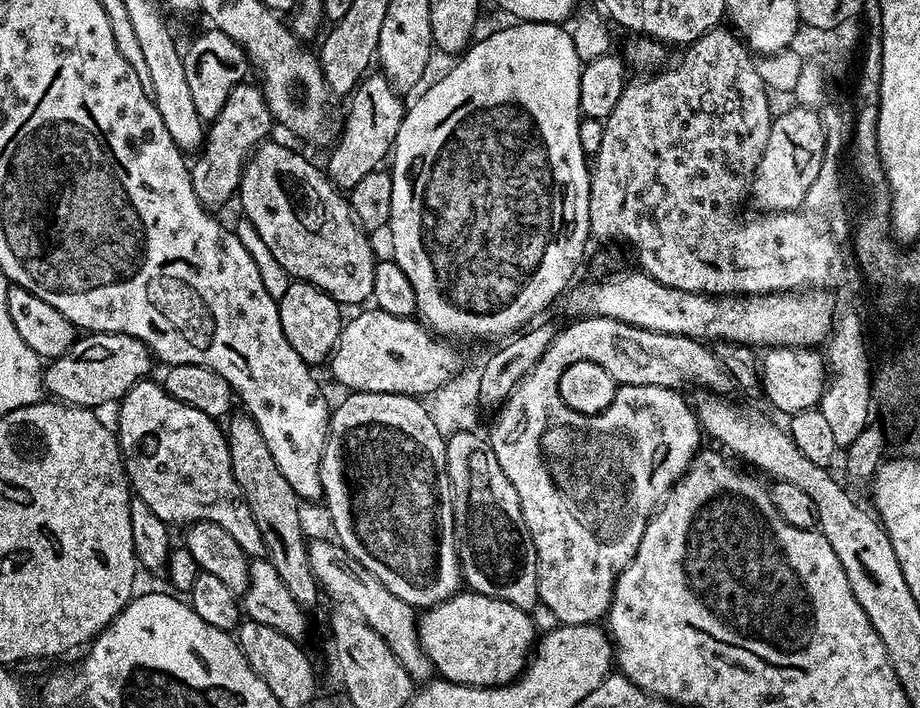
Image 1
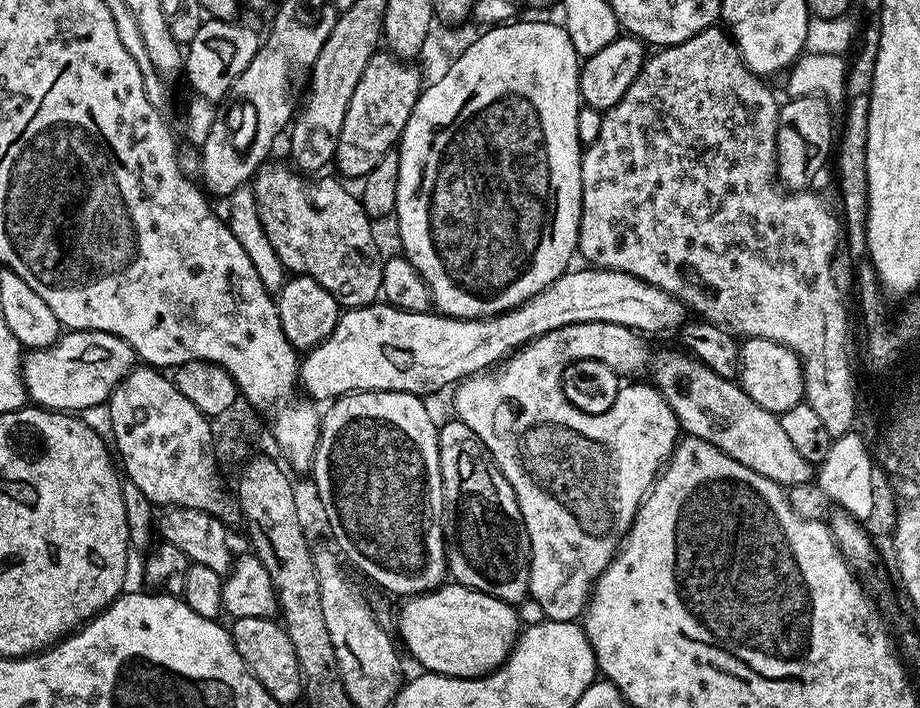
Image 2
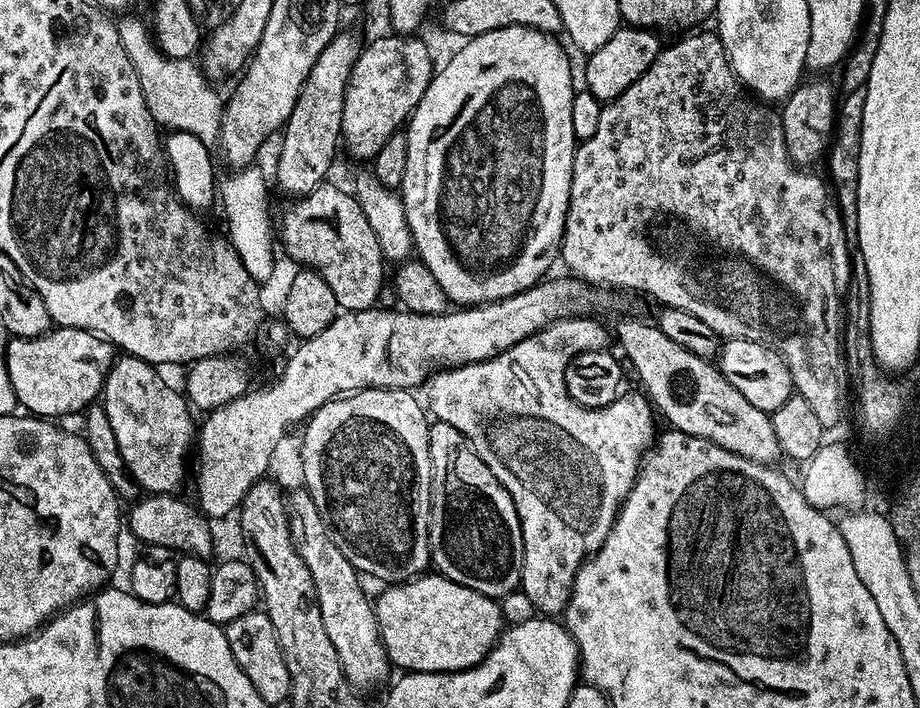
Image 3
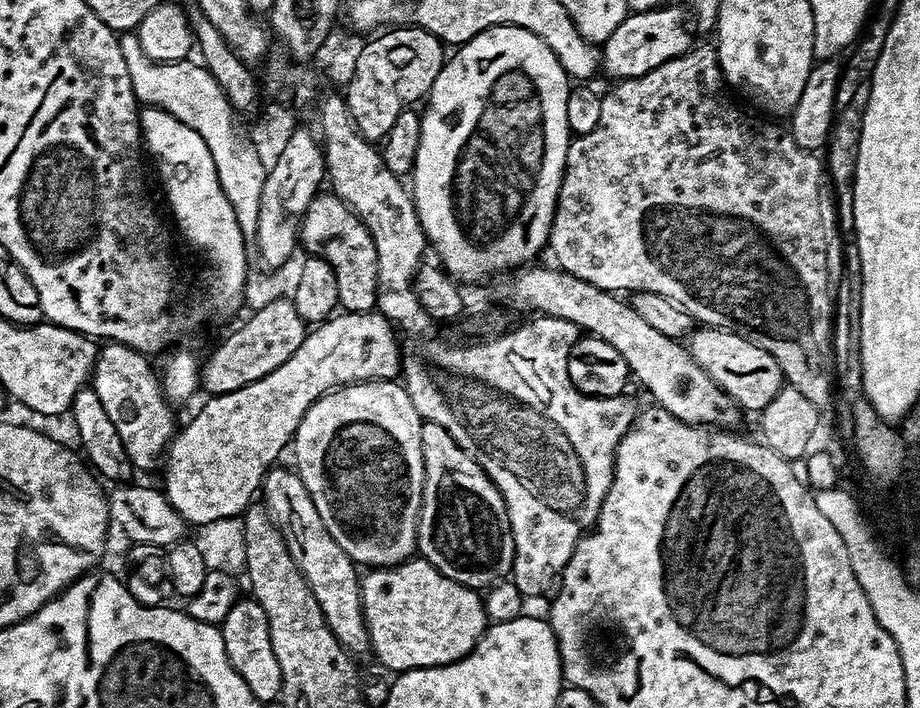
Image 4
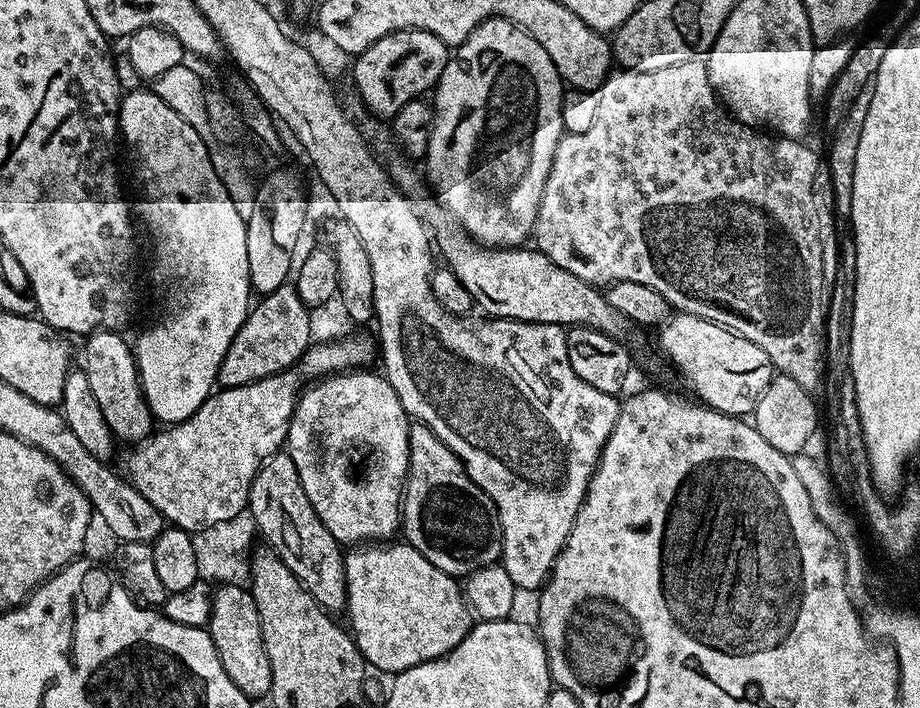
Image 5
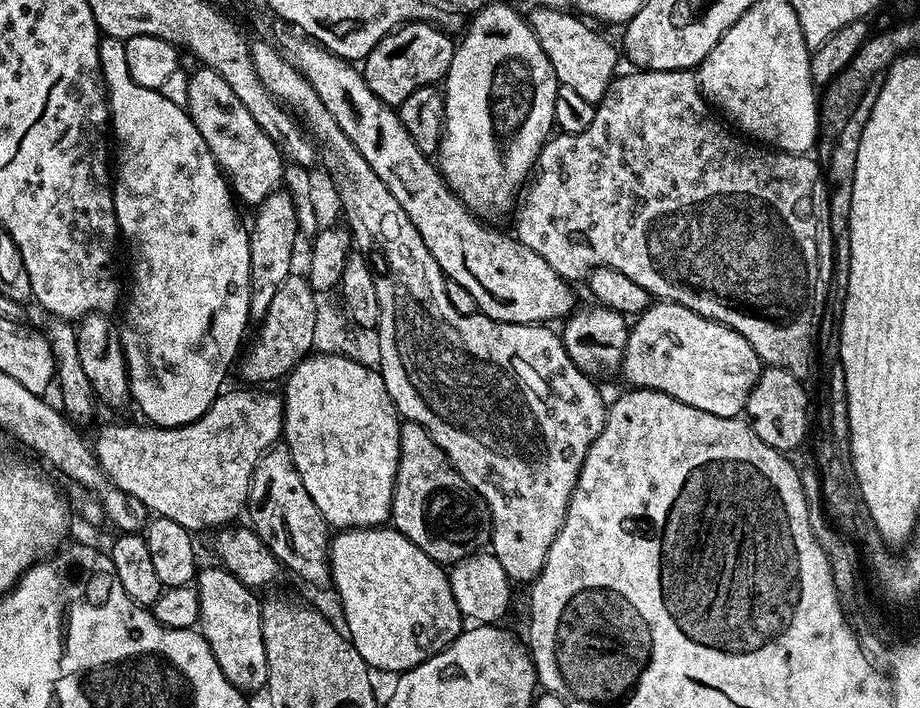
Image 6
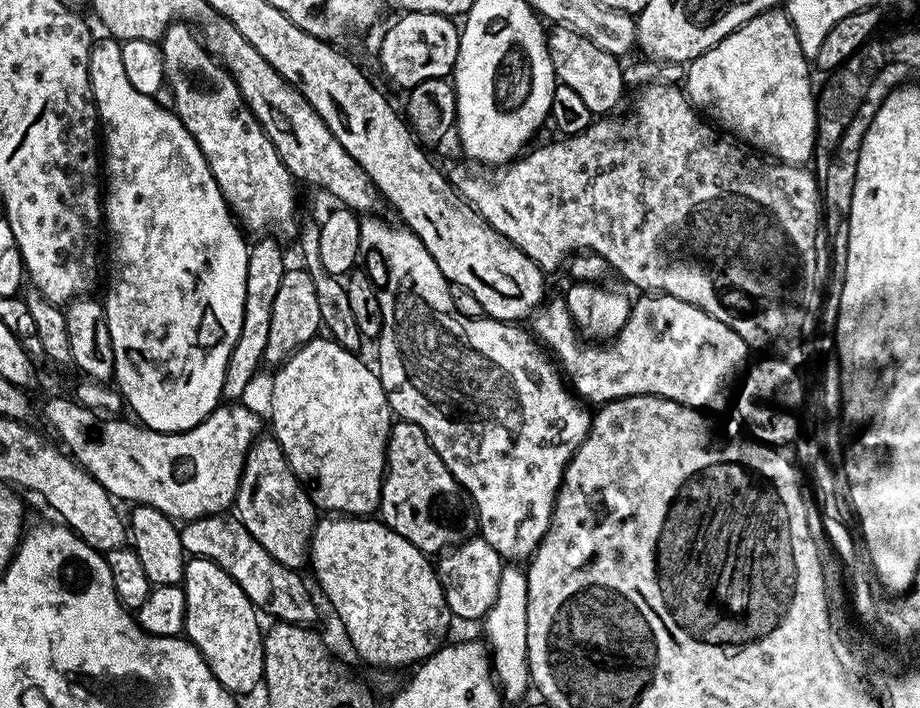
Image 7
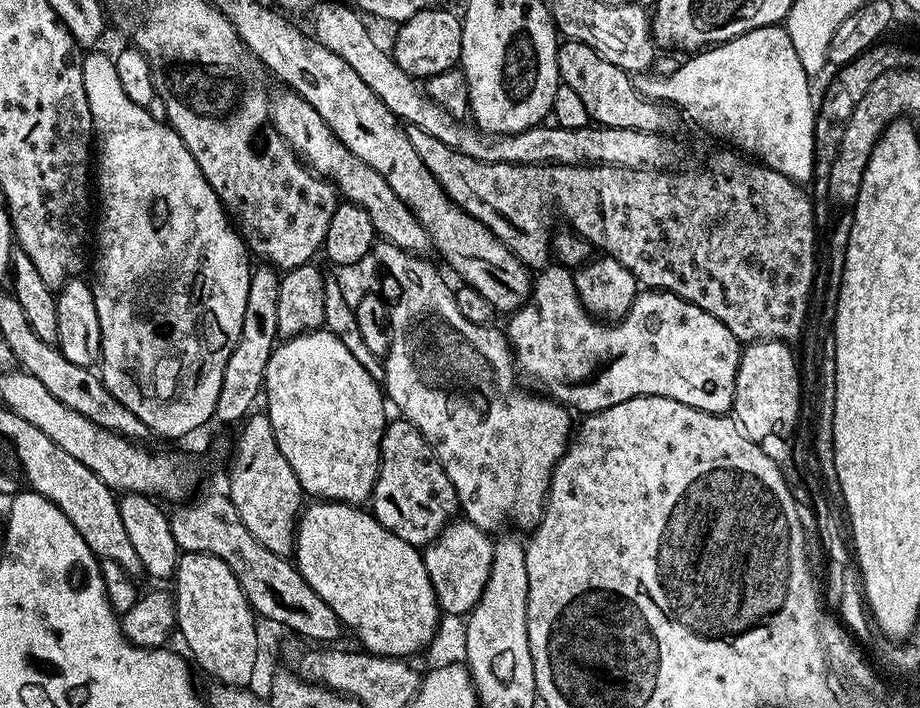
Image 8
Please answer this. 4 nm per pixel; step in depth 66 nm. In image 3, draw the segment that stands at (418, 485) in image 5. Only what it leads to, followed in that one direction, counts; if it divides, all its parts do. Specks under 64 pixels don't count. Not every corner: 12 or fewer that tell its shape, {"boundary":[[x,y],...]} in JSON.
{"boundary":[[429,423],[431,567],[502,598],[524,543],[510,494]]}

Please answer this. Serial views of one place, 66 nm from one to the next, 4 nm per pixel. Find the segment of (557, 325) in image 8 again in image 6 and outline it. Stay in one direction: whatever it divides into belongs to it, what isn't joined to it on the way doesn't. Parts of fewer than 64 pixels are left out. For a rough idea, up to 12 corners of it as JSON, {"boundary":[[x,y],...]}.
{"boundary":[[653,302],[622,373],[739,417],[762,361],[734,329]]}

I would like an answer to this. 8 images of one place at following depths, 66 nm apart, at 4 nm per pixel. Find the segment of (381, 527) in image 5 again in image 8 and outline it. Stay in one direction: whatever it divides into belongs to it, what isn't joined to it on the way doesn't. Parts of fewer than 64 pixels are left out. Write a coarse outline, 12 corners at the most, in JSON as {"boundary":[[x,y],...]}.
{"boundary":[[335,334],[277,343],[262,400],[303,492],[364,506],[381,385]]}

